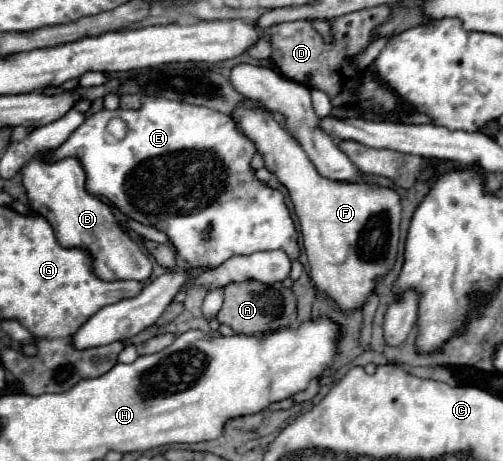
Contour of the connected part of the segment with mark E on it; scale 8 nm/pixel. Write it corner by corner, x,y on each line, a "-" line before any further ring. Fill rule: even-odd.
145,97
137,111
103,109
89,115
61,147
51,151
51,159
77,157
87,171
89,193
97,197
103,195
127,217
163,231
177,249
177,255
193,269
219,267
231,257
273,249
281,249
291,261
297,261
301,247
297,243
297,229
291,211
287,209
285,195
255,177
255,169
251,167
255,153
255,143
235,127
231,117
199,105
163,101
163,97
-
113,117
121,117
127,123
129,131
123,139
115,139
107,131
107,123

